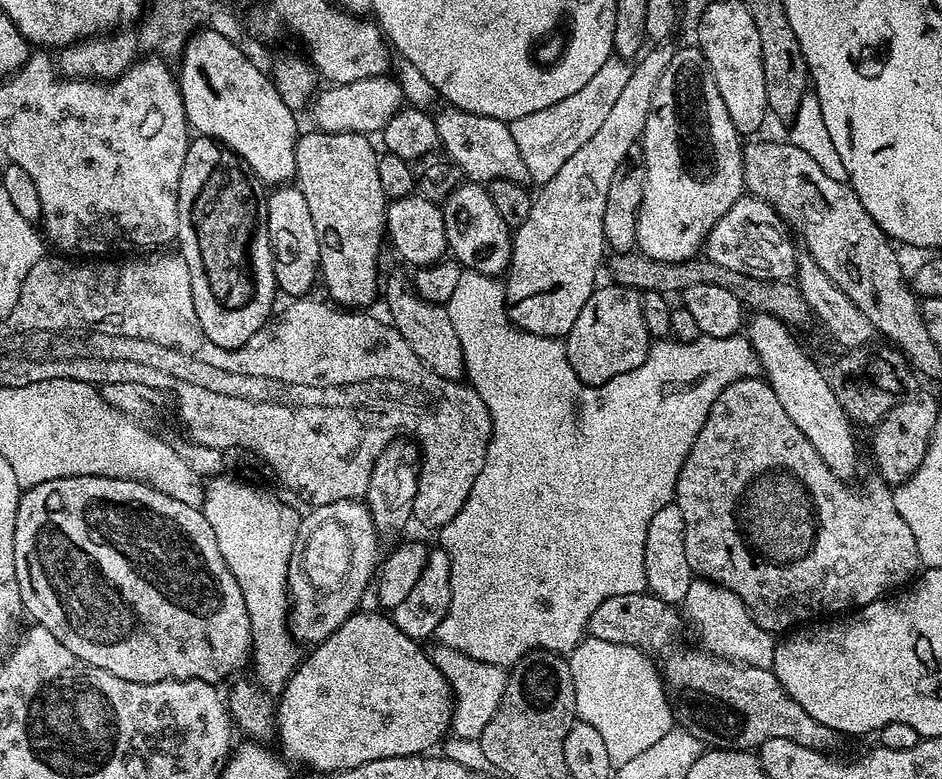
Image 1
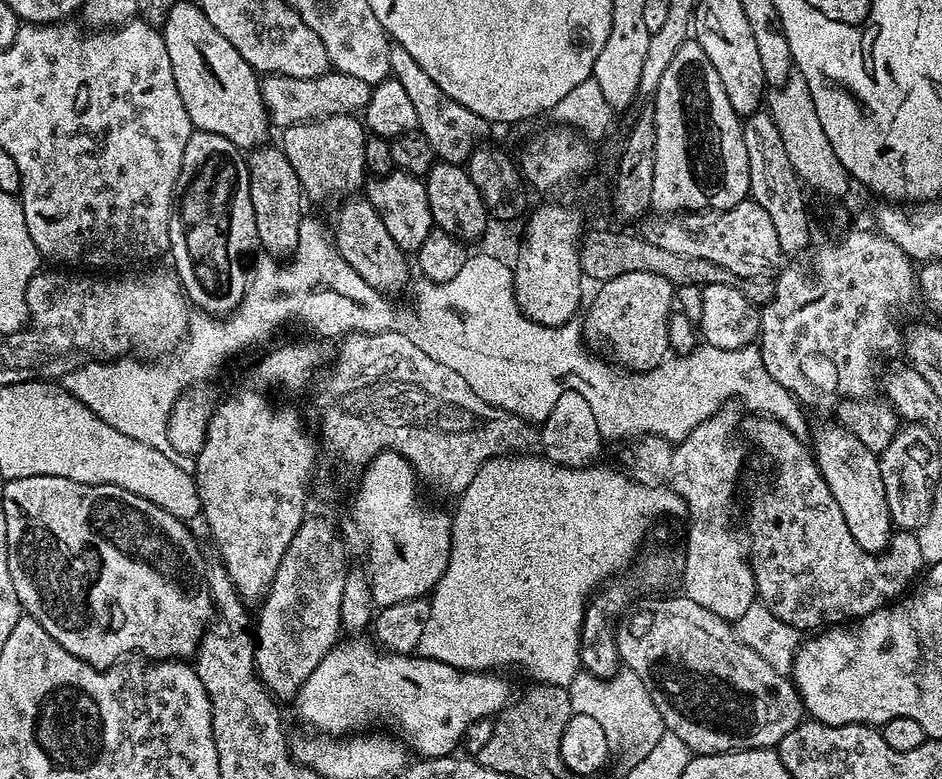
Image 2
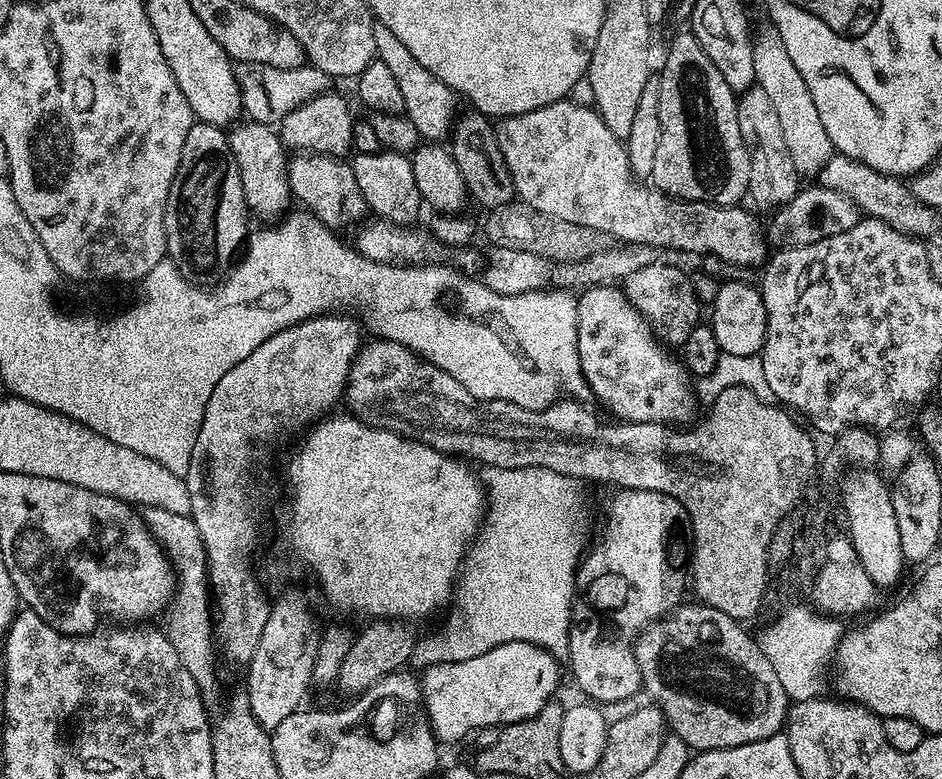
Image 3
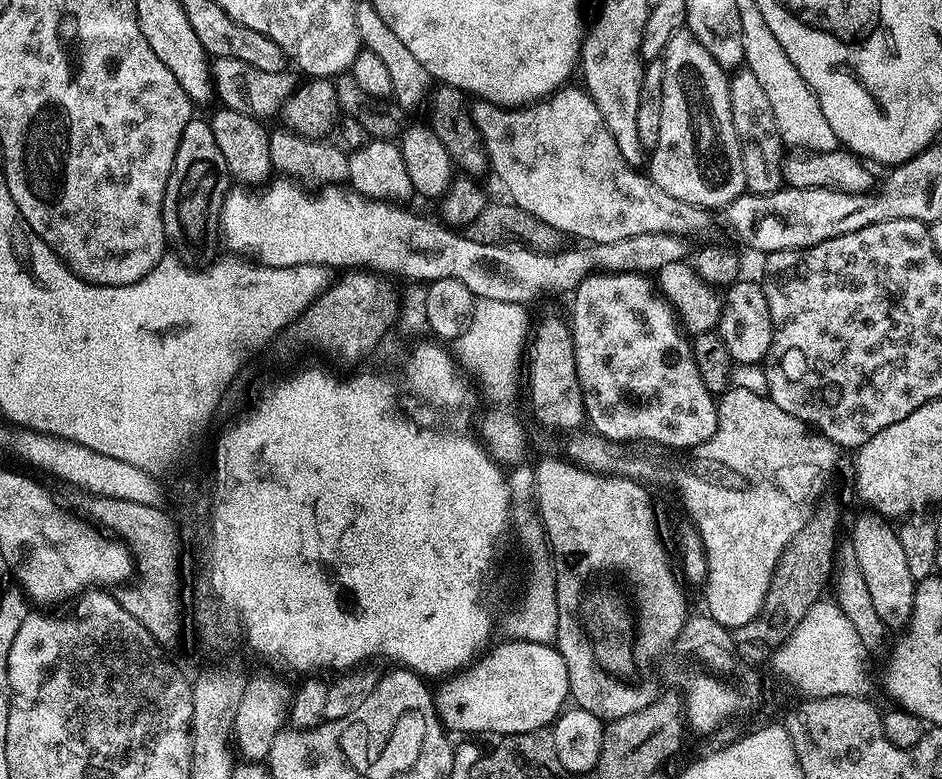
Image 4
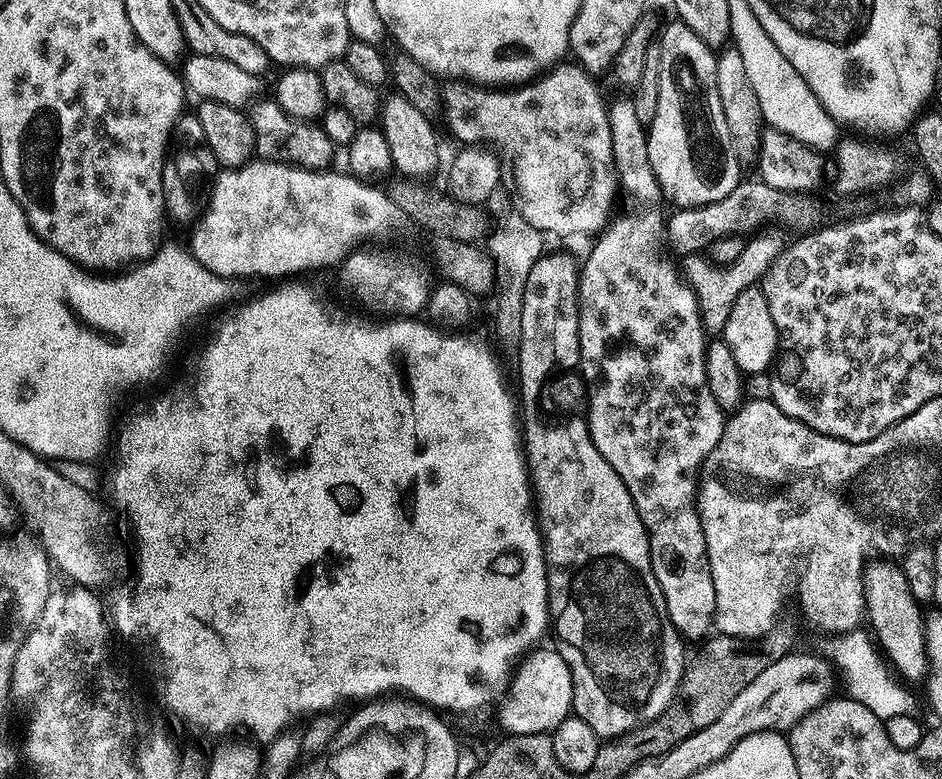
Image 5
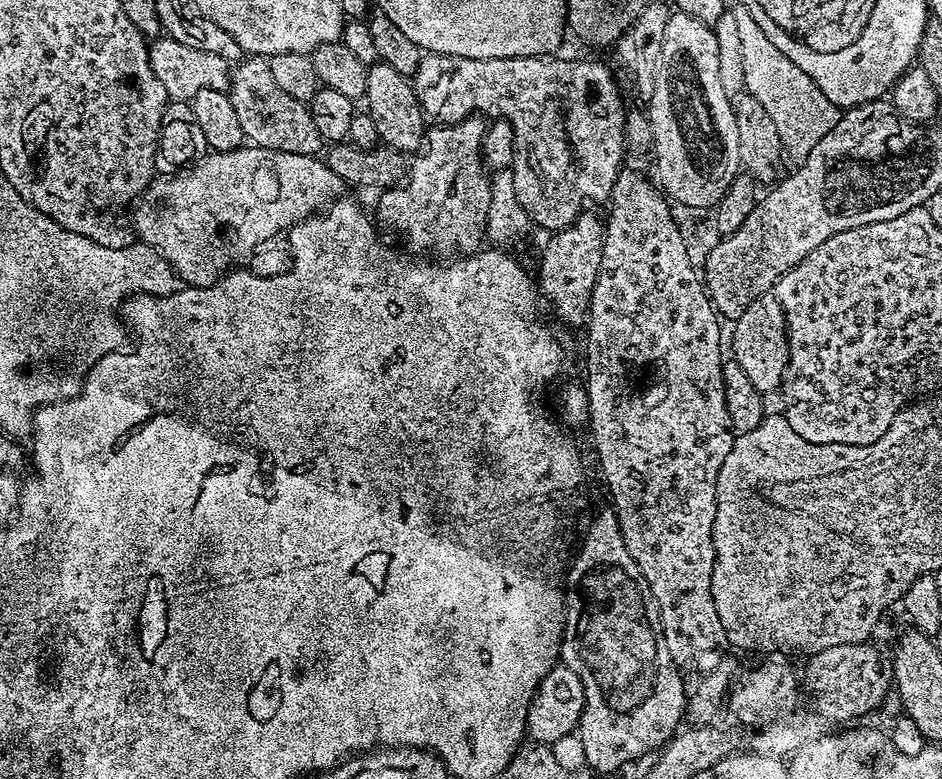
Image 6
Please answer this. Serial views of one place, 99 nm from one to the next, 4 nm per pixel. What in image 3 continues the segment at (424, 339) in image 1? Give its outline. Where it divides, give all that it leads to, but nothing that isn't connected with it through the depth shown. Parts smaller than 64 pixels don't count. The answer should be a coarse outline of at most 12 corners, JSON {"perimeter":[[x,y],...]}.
{"perimeter":[[334,156],[288,161],[293,197],[328,228],[359,225],[368,204],[352,165]]}

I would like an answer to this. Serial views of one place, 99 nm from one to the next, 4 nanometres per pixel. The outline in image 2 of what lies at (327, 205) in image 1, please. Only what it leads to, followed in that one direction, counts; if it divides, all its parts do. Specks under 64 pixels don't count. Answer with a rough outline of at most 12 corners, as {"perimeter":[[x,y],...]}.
{"perimeter":[[339,112],[283,132],[309,201],[365,187],[366,128]]}

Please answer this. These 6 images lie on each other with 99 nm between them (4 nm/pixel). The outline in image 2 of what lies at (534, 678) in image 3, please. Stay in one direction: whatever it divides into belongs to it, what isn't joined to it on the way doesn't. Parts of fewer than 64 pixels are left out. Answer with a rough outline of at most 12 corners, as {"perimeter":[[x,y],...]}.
{"perimeter":[[366,635],[341,639],[294,695],[332,738],[381,720],[420,758],[457,751],[509,703],[461,670]]}

